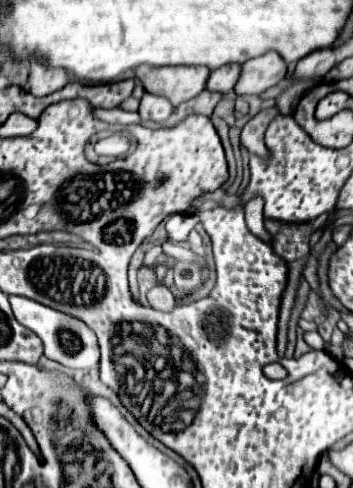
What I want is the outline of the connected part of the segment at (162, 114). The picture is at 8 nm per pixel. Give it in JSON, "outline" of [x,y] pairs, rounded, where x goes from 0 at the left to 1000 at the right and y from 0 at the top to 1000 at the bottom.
{"outline":[[[411,191],[394,211],[394,236],[399,244],[428,244],[428,248],[467,248],[490,227],[490,215],[467,199],[445,199],[428,191]]]}

